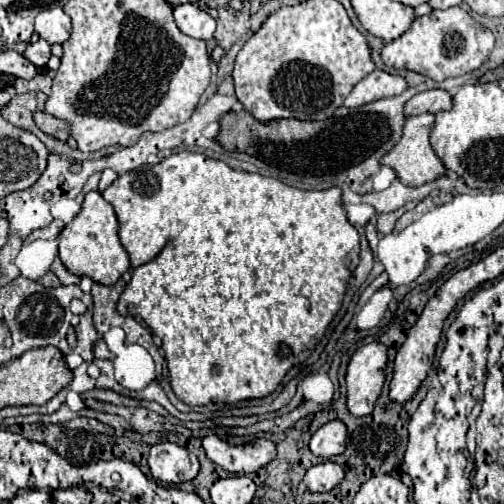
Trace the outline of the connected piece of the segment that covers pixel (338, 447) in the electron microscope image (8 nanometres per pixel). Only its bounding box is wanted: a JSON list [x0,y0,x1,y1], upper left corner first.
[310,420,346,458]

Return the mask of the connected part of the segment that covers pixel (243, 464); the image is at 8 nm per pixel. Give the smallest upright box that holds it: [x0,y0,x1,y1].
[202,434,276,474]

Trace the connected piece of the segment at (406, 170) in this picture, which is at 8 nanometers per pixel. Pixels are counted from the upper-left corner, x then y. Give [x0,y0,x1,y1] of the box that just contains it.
[380,114,446,186]

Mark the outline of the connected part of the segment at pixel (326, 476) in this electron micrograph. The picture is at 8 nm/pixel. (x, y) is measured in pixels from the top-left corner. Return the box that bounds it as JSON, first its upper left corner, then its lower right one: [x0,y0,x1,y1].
[304,460,344,492]

